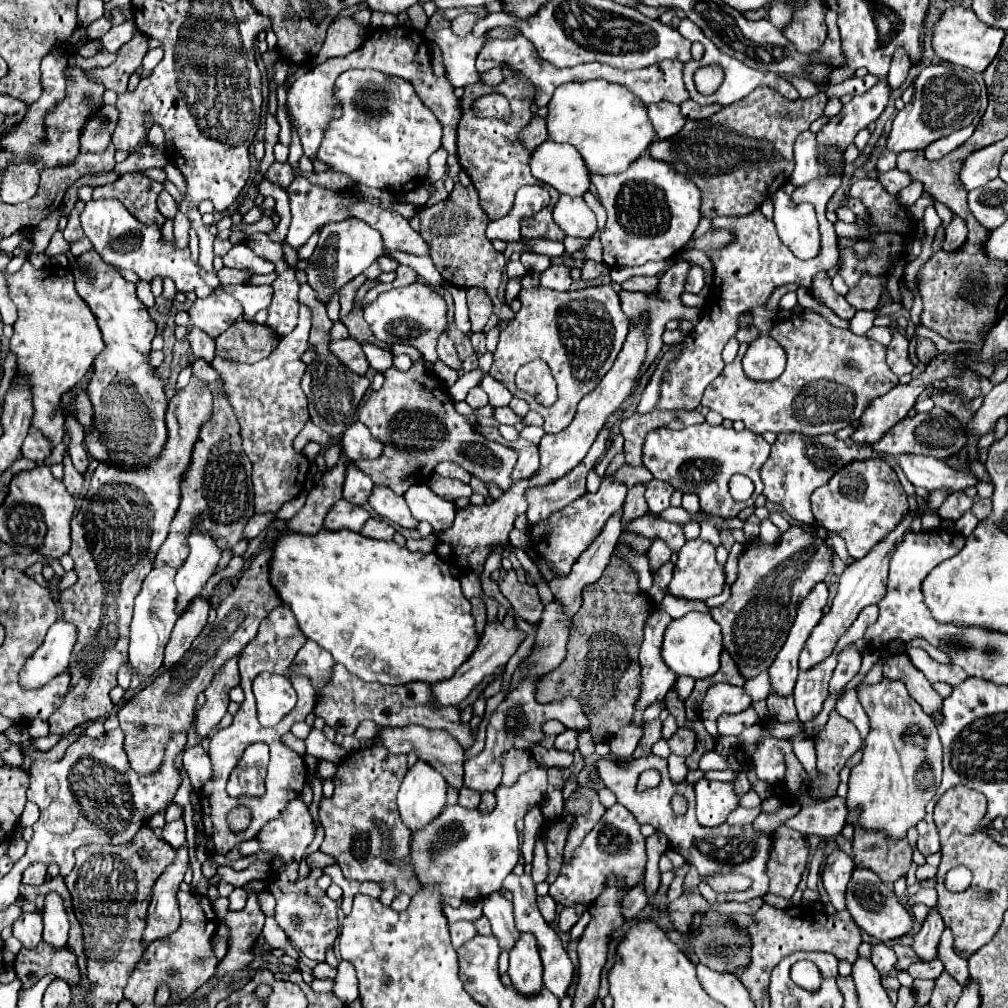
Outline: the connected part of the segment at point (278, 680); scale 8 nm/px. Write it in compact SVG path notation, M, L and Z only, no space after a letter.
M262 672L254 680L252 690L258 708L258 720L266 728L278 724L288 712L294 710L294 688L286 676Z

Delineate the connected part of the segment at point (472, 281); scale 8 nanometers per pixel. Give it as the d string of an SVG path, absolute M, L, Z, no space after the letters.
M449 155L447 159L448 176L455 181L454 188L446 202L434 204L430 208L420 208L420 234L430 246L430 256L436 264L436 268L442 272L444 280L460 286L460 288L482 288L490 296L494 308L500 306L496 298L496 290L500 286L502 270L506 266L506 260L500 252L494 250L492 242L484 236L488 226L488 216L478 204L478 194L474 186L462 186L459 181L459 172L462 167L455 155Z

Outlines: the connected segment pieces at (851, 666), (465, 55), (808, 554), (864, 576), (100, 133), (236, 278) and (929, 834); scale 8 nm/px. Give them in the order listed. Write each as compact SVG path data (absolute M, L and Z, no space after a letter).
M856 646L842 650L840 656L838 656L838 666L836 666L832 680L828 684L828 692L840 694L844 690L844 686L860 672L860 662L862 662L862 656L860 656Z
M425 29L425 36L442 48L444 64L446 64L446 78L452 86L468 86L476 82L484 84L502 84L504 74L500 70L488 70L488 72L476 72L476 56L480 48L486 42L486 36L474 38L468 34L466 38L456 36L450 30Z
M790 526L776 546L762 544L760 540L746 546L730 598L722 606L710 608L712 618L722 626L724 648L744 678L758 676L774 662L788 638L800 602L810 594L814 584L828 576L832 570L832 558L832 548L818 544L810 532L802 530L802 526Z
M920 512L916 516L904 516L904 520L898 524L898 528L894 528L894 532L890 532L890 536L886 536L886 540L882 540L876 548L872 548L862 560L852 562L844 574L838 580L838 592L836 598L830 606L830 612L822 616L822 620L814 626L814 630L810 632L802 652L800 652L800 660L798 666L800 670L810 670L814 664L822 662L826 656L830 656L830 652L834 650L836 640L842 636L842 632L846 632L846 628L856 620L856 616L860 614L862 608L870 606L870 604L878 604L882 600L882 596L886 594L886 582L888 582L888 560L890 560L890 552L902 542L902 538L908 534L910 522L914 518L918 518Z
M102 106L90 120L86 122L80 136L82 152L102 152L110 144L110 136L114 132L114 124L118 120L118 112L114 106Z
M220 270L218 278L222 284L244 284L248 282L252 276L252 272L248 270Z
M930 800L930 804L926 806L926 816L918 822L918 844L916 848L924 854L924 856L930 856L930 854L937 853L941 850L939 844L939 834L932 820L932 808L934 808L934 802Z

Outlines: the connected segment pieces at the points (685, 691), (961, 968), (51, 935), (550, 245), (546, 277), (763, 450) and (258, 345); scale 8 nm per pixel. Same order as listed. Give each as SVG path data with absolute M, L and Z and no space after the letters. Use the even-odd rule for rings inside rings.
M682 676L682 678L678 678L678 680L676 680L674 692L676 692L678 700L686 702L686 700L688 700L688 696L692 694L692 688L694 688L694 680L692 680L692 678L688 678L688 676Z
M944 928L942 932L942 938L938 942L938 956L936 956L942 964L944 964L944 970L954 976L960 984L964 984L968 980L968 962L962 960L954 950L952 950L952 932L950 928Z
M48 894L46 896L46 904L42 910L42 918L44 918L44 934L42 940L54 948L62 948L66 946L68 940L68 916L66 910L62 906L62 898L58 894Z
M520 238L520 242L524 242L526 248L528 248L530 252L536 252L536 254L548 254L550 258L554 258L554 256L562 256L562 254L564 254L564 244L562 244L562 242L528 240L528 238Z
M552 264L550 268L546 268L542 272L542 278L540 278L540 286L558 290L558 292L566 292L570 288L570 284L572 284L570 268L564 264Z
M708 422L688 426L684 430L656 428L646 434L642 446L642 462L654 474L654 478L672 484L684 494L696 494L700 498L700 508L708 514L720 518L734 518L740 510L754 506L754 500L762 494L760 468L770 454L770 444L760 436L744 428L736 432L734 428L710 426ZM734 474L744 474L754 482L754 494L746 502L736 502L728 494L728 482Z
M242 314L234 326L216 340L216 354L224 360L254 364L272 354L276 340L280 340L278 334L268 326L260 326L254 318L246 318L246 314Z

